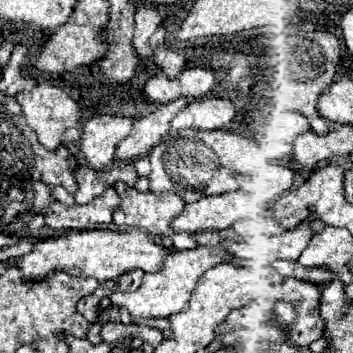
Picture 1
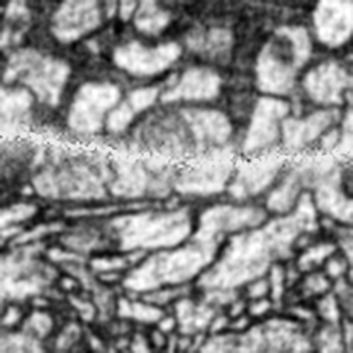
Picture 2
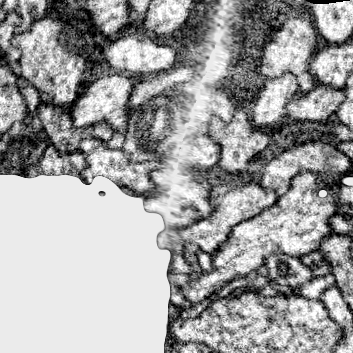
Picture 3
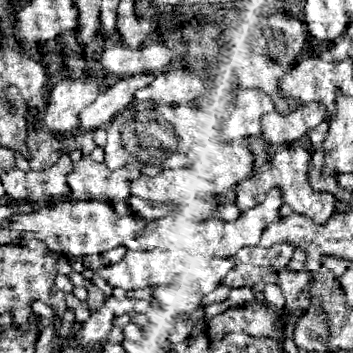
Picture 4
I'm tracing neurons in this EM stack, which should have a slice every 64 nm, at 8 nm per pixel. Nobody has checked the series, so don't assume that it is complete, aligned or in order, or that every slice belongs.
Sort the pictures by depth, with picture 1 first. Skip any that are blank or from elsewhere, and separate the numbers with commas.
1, 4, 2, 3

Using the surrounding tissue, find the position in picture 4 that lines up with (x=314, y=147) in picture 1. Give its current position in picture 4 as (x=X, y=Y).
(x=274, y=132)

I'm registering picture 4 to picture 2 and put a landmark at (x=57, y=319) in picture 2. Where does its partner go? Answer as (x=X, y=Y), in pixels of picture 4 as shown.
(x=51, y=319)

